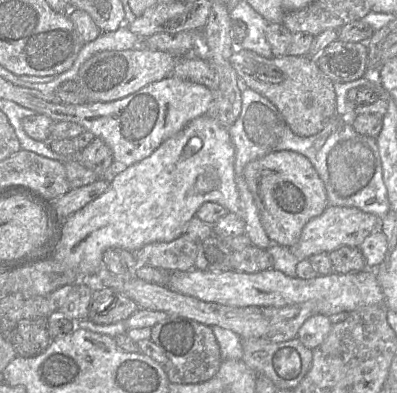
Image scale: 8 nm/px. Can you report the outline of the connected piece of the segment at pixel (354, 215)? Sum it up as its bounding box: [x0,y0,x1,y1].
[290,206,381,260]

